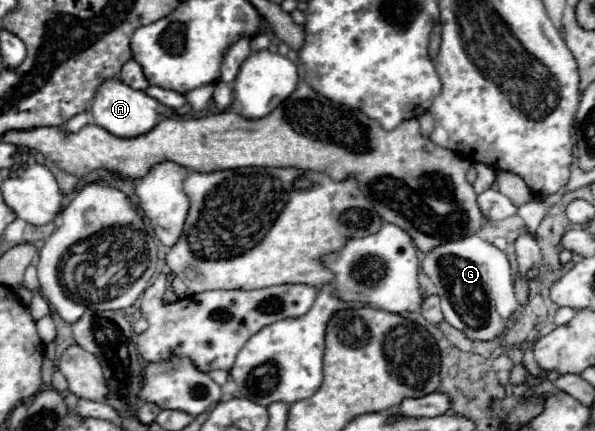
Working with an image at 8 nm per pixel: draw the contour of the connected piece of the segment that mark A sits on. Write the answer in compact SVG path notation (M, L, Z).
M120 79L102 81L94 93L91 106L90 111L94 115L96 124L88 125L100 125L106 131L114 133L116 137L138 137L142 133L148 133L156 125L156 117L158 117L158 113L156 113L158 101L154 101L154 97L146 95L144 91L136 91L136 89L128 87Z

